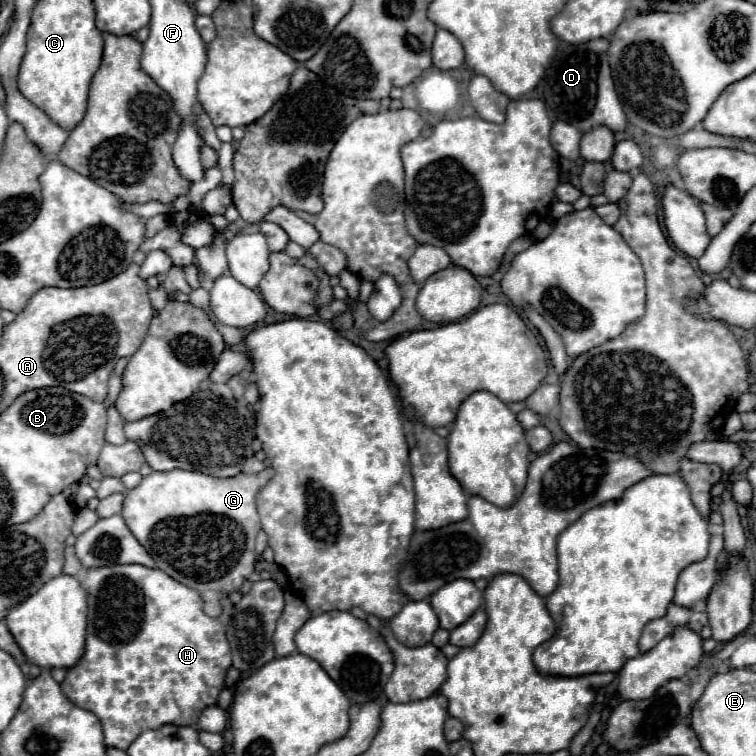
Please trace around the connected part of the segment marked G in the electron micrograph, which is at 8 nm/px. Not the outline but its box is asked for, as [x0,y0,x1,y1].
[121,467,273,617]

